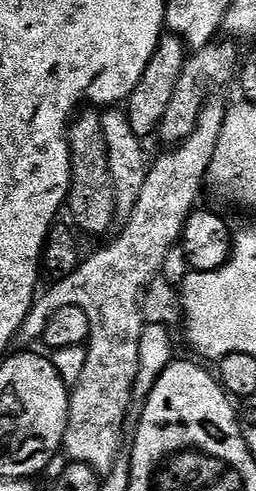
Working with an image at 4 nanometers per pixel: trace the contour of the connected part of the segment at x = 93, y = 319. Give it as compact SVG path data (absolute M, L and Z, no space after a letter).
M209 99L204 110L198 115L194 131L181 141L179 145L169 148L156 162L147 166L142 193L138 197L133 213L123 222L124 230L109 245L101 247L97 253L83 258L80 267L61 281L52 281L49 289L39 294L33 301L26 319L18 334L19 340L37 341L43 338L46 323L62 307L78 307L86 311L86 319L90 319L90 335L86 342L86 365L76 385L71 386L68 398L68 426L64 435L63 452L68 452L67 460L77 465L88 465L98 475L112 472L116 458L121 454L120 440L124 437L124 420L128 417L128 408L134 402L136 377L140 373L139 341L146 326L146 318L142 308L144 294L152 284L156 273L164 265L172 244L179 242L184 236L186 219L197 208L196 200L200 192L206 189L208 168L214 159L214 147L218 147L218 135L222 135L224 120L228 114L226 105L217 99Z

